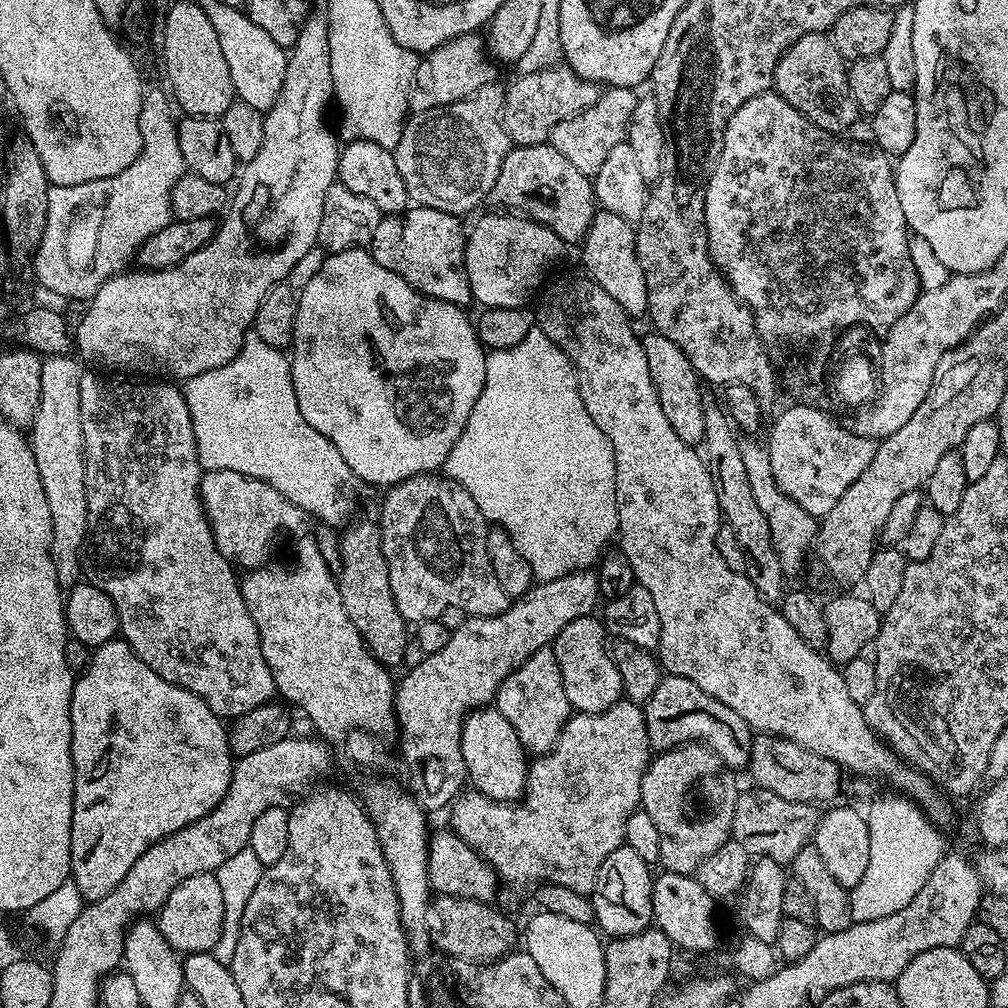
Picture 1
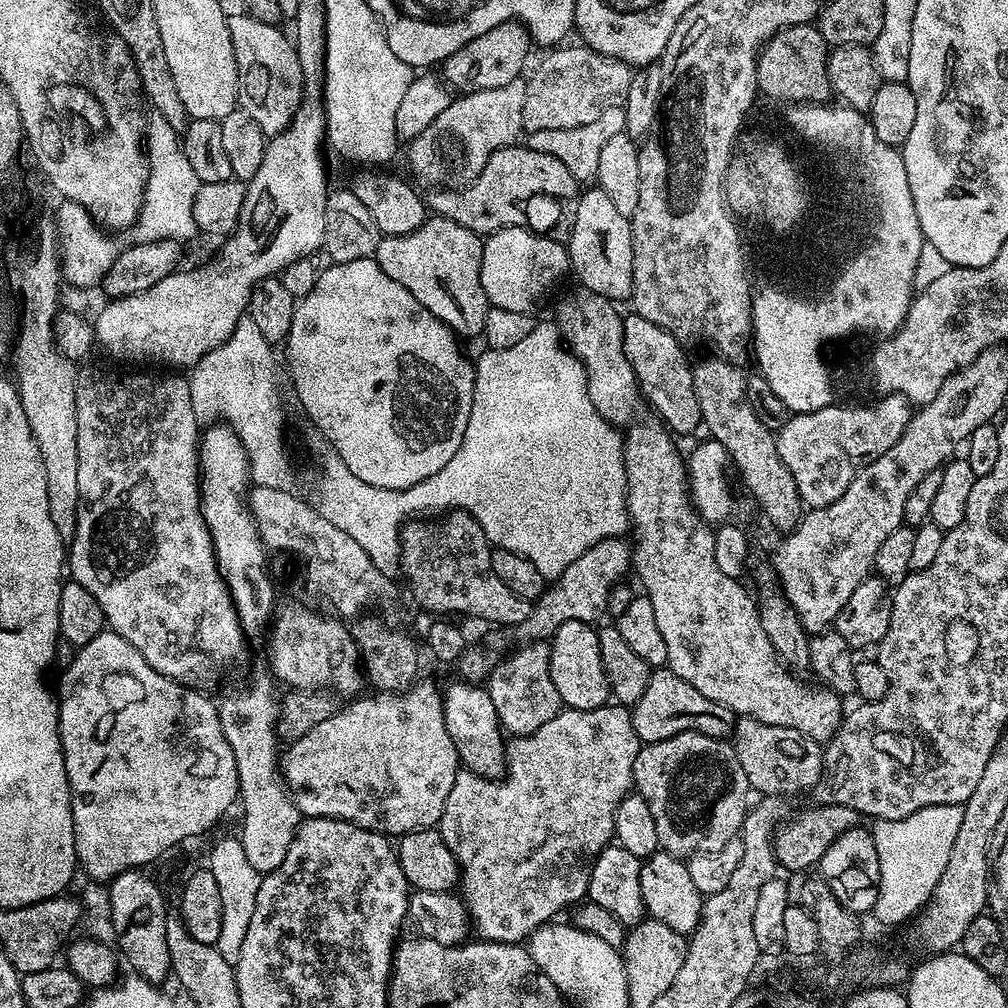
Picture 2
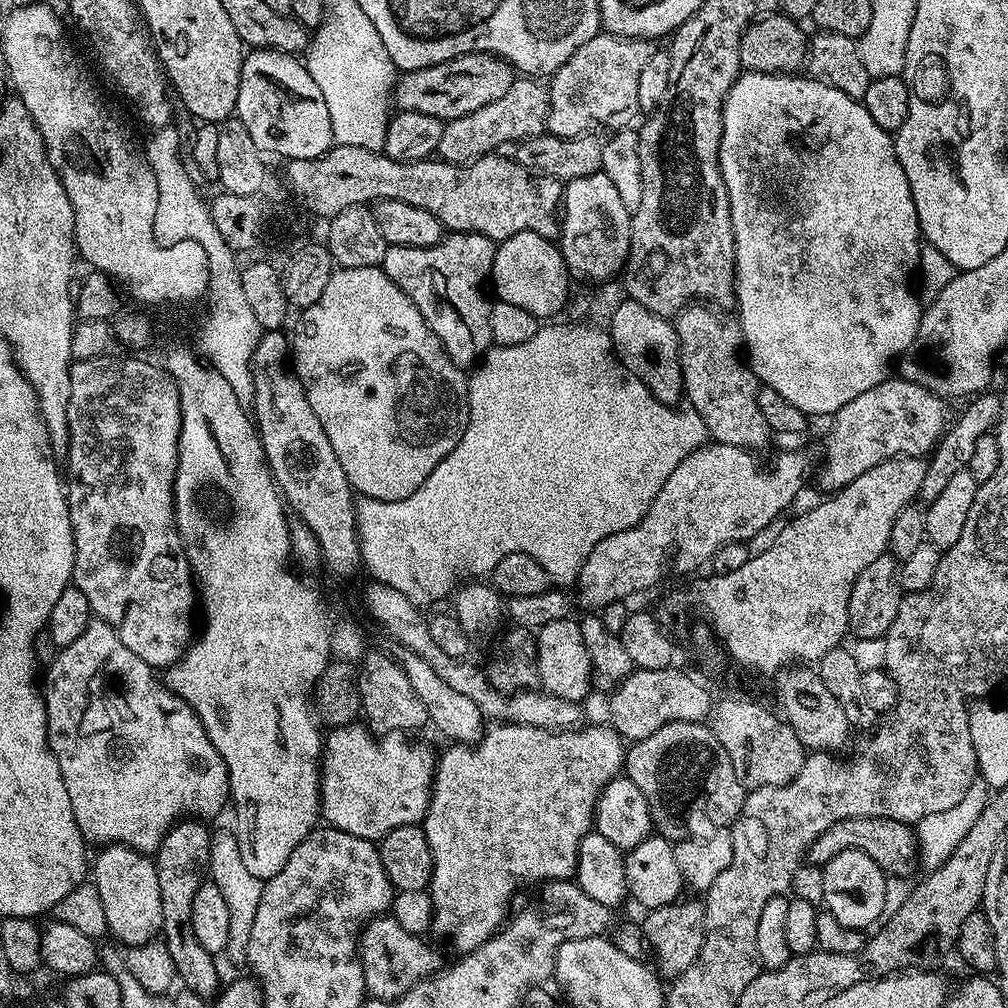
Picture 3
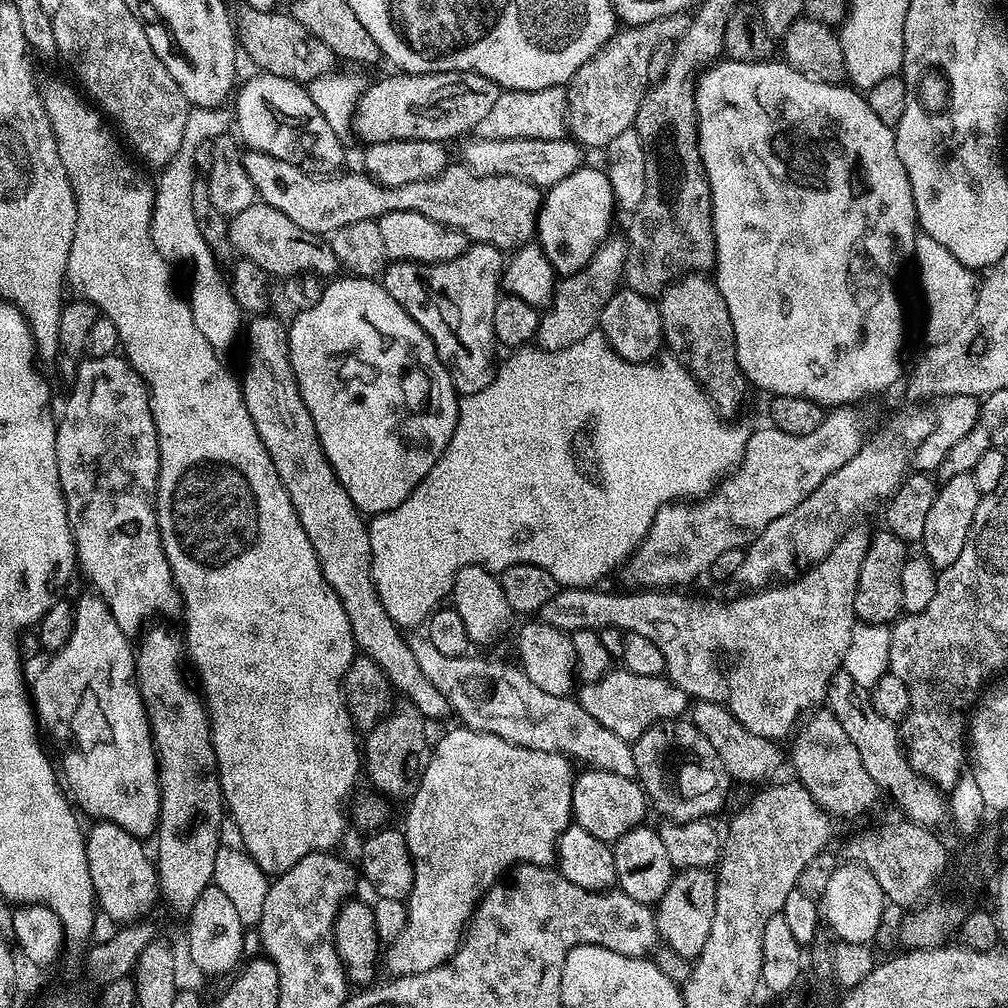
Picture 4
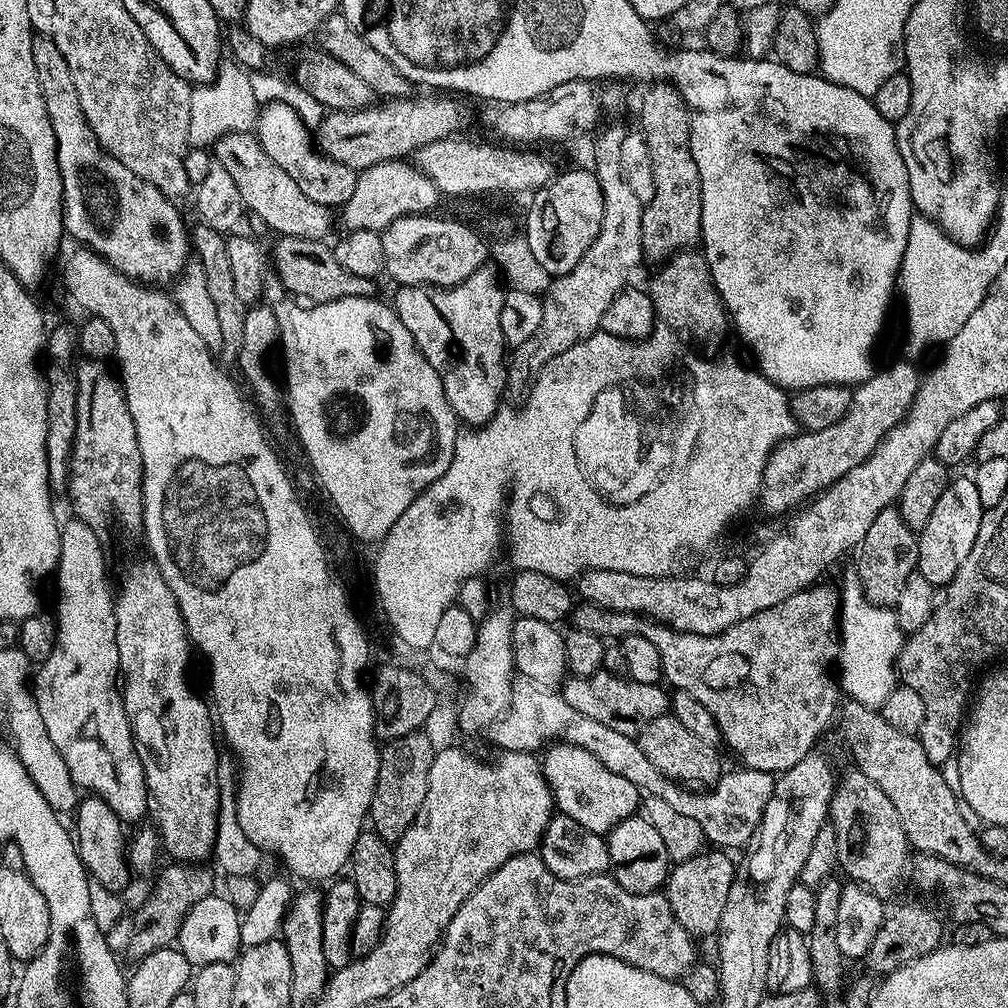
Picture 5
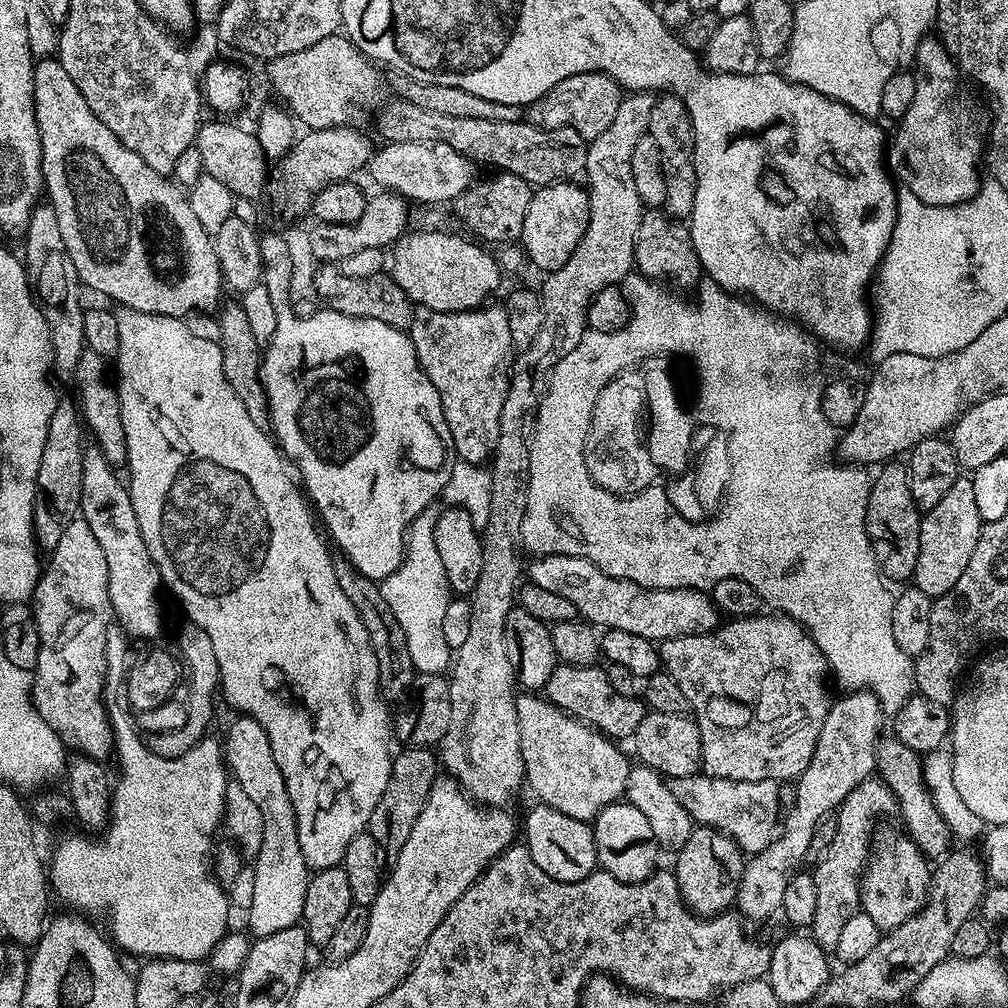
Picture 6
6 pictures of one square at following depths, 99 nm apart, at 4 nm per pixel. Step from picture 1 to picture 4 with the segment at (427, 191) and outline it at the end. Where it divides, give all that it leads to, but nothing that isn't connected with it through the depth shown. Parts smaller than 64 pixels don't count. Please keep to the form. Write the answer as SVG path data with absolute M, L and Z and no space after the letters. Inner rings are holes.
M550 86L546 90L501 91L498 102L494 102L494 110L490 110L490 114L478 122L474 132L481 140L563 140L568 132L568 89L564 86Z

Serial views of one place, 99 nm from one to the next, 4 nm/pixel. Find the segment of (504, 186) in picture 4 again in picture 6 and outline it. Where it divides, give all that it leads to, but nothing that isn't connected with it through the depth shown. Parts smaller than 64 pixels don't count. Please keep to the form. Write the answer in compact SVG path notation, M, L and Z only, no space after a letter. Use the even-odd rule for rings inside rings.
M228 122L201 123L195 145L202 157L205 175L222 182L235 197L255 201L265 191L270 176L268 159L253 131Z

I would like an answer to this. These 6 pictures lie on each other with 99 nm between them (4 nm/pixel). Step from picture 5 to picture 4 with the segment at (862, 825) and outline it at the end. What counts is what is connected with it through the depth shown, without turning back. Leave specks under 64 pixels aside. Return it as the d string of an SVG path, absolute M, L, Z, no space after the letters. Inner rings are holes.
M813 711L797 727L791 744L790 764L792 760L793 766L796 767L795 779L810 790L817 804L829 816L860 816L875 806L878 789L874 778L866 774L866 766L862 766L858 749L854 742L850 742L846 730L842 730L842 722L838 722L838 718L834 718L832 712Z

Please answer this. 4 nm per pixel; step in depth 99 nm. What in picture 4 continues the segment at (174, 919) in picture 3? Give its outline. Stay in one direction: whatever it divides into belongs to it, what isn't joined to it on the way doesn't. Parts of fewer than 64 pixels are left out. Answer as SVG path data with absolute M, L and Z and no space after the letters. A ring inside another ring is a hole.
M150 628L139 637L135 653L136 685L152 728L152 747L156 749L160 781L160 823L154 833L154 863L163 903L165 900L170 911L187 918L192 915L200 895L213 883L215 855L222 847L220 827L226 820L226 808L220 794L220 777L214 771L216 751L212 745L212 722L201 693L188 685L180 669L185 645L181 637L168 628Z

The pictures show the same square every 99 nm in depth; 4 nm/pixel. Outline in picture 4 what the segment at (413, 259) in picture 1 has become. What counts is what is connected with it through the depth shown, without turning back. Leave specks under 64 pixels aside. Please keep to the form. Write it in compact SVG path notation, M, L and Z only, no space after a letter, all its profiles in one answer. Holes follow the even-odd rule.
M472 242L461 256L450 262L419 264L393 260L382 273L382 283L390 298L394 298L434 342L438 358L448 367L460 396L478 394L493 378L498 351L494 306L502 295L505 263L505 253L495 244Z

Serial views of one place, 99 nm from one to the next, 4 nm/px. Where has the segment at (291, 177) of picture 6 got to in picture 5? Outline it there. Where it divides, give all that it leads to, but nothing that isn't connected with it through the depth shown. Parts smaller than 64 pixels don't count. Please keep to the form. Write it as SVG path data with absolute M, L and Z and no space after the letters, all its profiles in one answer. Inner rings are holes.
M452 94L413 95L411 98L388 98L383 102L373 103L371 108L351 108L349 112L331 111L321 120L316 129L316 144L325 156L334 161L342 162L342 166L350 166L363 170L378 162L408 158L417 148L426 146L435 140L447 140L455 137L459 128L468 124L468 108L463 99Z

